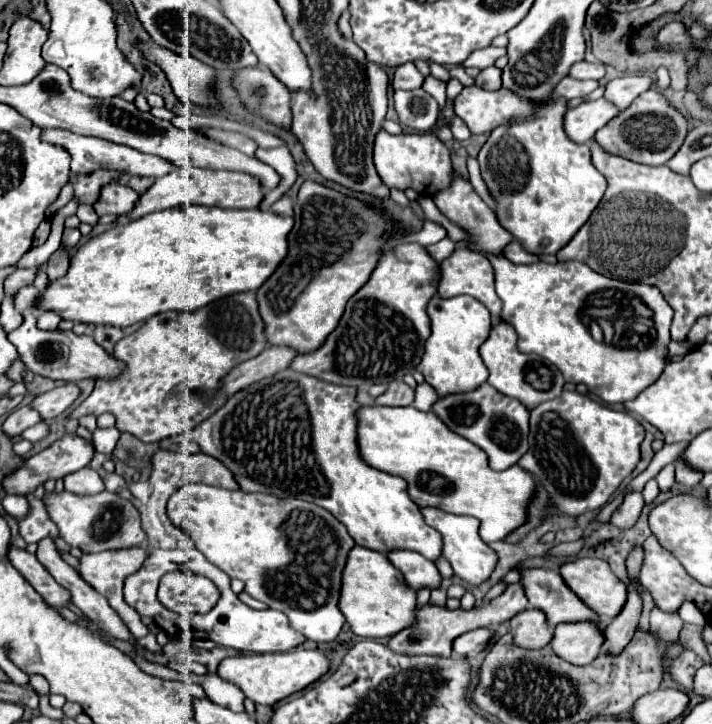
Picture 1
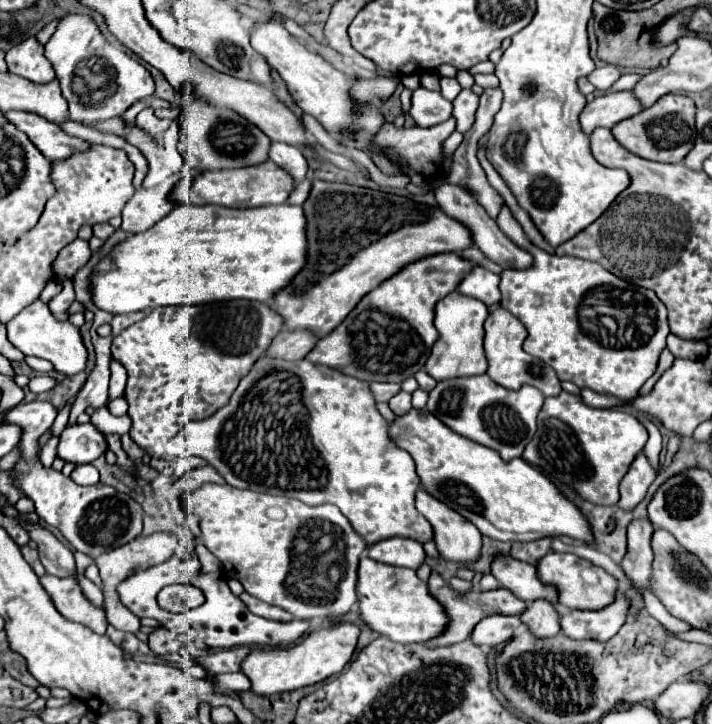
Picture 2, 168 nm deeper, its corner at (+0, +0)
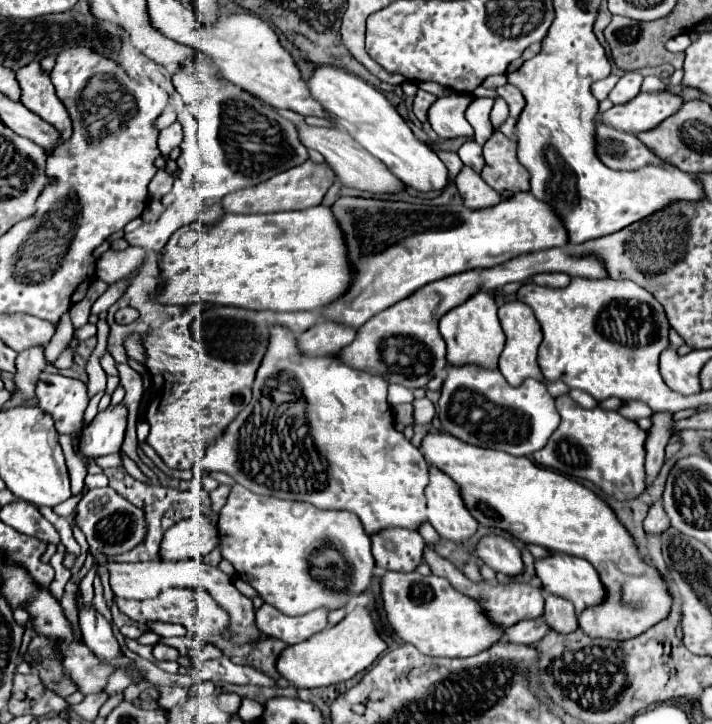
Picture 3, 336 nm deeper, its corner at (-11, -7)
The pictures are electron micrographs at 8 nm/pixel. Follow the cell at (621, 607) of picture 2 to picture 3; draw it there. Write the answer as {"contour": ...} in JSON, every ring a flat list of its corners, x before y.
{"contour":[[427,432,421,452,433,468,445,472,459,486,465,508,479,524,505,530,525,544,539,544,593,564,607,586,607,602,579,614,579,626,589,638,635,638,669,614,673,598,667,584,641,558,627,530,619,526,613,510,595,492,559,472,533,464,529,458,477,448,447,432]]}

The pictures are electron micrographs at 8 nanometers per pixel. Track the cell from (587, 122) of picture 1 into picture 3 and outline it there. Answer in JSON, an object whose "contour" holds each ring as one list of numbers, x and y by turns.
{"contour":[[667,90,659,94,639,92,633,100,613,106,607,112,601,112,599,122,623,132,639,134,655,128,659,122,675,114,681,104,683,100]]}

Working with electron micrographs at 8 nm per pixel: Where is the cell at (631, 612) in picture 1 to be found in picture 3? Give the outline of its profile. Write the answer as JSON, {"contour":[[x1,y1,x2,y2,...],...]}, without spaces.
{"contour":[[659,500,659,502,655,502,655,506,651,506,651,510,649,510,649,514,647,514,645,522,643,522,643,530,647,534,661,536,667,528,669,528,669,518,667,518,667,514,663,510,661,500]]}

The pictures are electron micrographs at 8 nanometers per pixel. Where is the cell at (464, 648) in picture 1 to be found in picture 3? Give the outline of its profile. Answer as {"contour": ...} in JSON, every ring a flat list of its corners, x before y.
{"contour":[[539,618,535,620,523,620,517,622,511,628,503,630,503,640,515,642,515,644,535,644,543,638,543,634,549,632,549,626]]}

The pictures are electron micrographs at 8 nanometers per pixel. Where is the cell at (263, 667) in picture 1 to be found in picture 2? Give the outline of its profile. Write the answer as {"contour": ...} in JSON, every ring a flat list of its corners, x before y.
{"contour":[[336,623,332,627,312,631,304,639,288,647,258,647,242,663,242,671,252,681,252,691,260,695,272,695,282,691,300,689,324,681,330,675,336,675,350,661,356,643,360,637,360,627,354,623]]}

